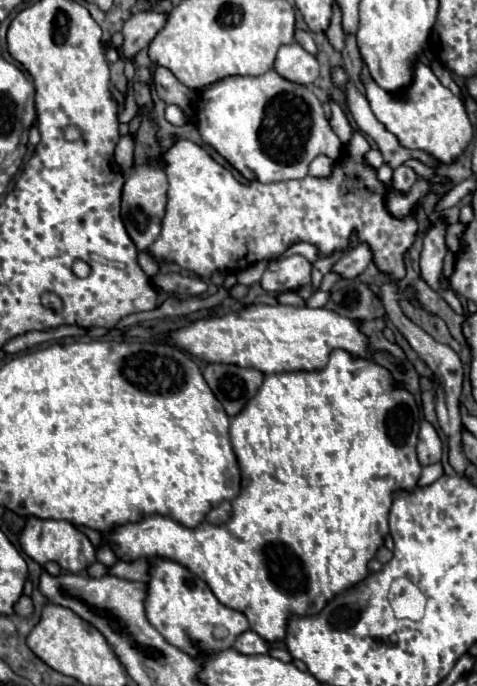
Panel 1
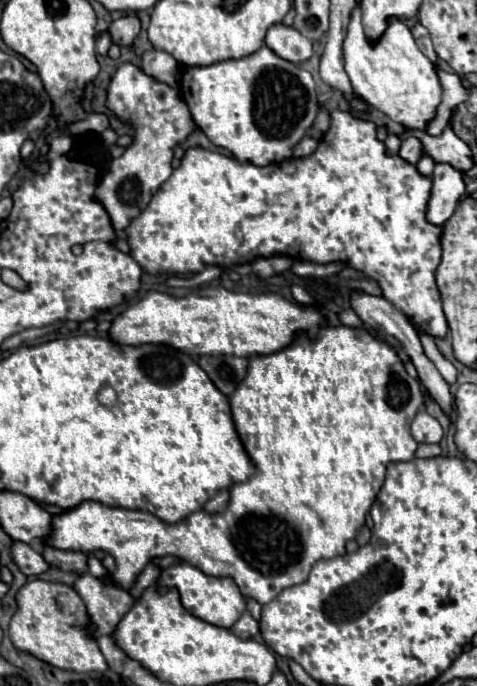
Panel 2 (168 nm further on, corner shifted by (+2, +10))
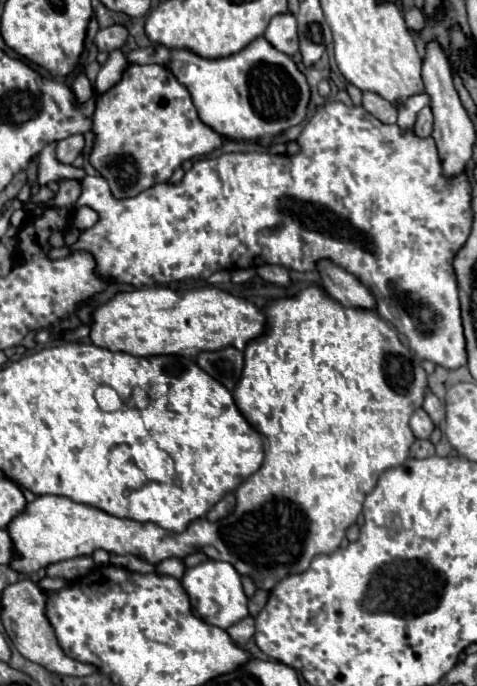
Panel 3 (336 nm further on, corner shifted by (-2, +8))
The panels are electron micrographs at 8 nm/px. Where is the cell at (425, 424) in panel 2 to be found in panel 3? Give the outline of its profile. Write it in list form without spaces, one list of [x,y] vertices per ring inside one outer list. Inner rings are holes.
[[[418,408],[410,418],[410,430],[414,432],[416,438],[428,438],[430,432],[434,430],[434,422],[422,408]]]

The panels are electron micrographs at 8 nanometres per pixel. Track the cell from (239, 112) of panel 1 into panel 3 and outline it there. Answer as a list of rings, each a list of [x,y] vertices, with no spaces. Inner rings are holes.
[[[262,36],[240,52],[214,60],[174,48],[170,50],[168,70],[188,88],[202,122],[228,140],[258,140],[268,144],[274,136],[306,118],[310,88],[304,74],[290,56],[270,46]]]

